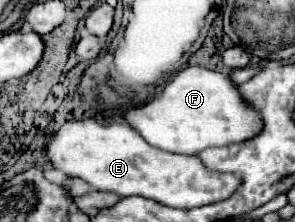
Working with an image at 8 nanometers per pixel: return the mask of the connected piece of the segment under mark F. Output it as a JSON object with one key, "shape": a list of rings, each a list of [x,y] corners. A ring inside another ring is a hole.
{"shape":[[[202,66],[180,70],[158,96],[140,108],[128,110],[124,118],[150,146],[186,156],[196,156],[206,148],[244,142],[262,132],[262,116],[250,102],[246,102],[230,76]]]}

